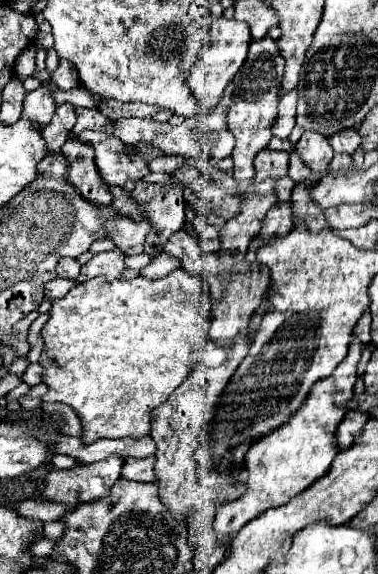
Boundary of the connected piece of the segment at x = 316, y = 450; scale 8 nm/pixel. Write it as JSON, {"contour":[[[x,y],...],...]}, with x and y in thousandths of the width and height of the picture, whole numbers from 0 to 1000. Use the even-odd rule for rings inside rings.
{"contour":[[[937,591],[937,598],[926,601],[926,615],[910,625],[910,653],[878,653],[841,664],[825,678],[820,695],[799,702],[799,709],[767,726],[757,740],[667,772],[646,803],[656,821],[651,855],[619,876],[587,880],[571,894],[566,925],[577,932],[577,946],[593,946],[603,936],[603,949],[608,949],[614,936],[661,904],[672,904],[693,890],[757,880],[772,866],[783,866],[788,859],[815,852],[836,834],[862,828],[862,821],[873,817],[873,807],[894,789],[894,782],[884,779],[884,754],[894,737],[915,723],[915,713],[899,706],[931,695],[952,618],[958,618],[958,601],[947,598],[947,591]]]}

